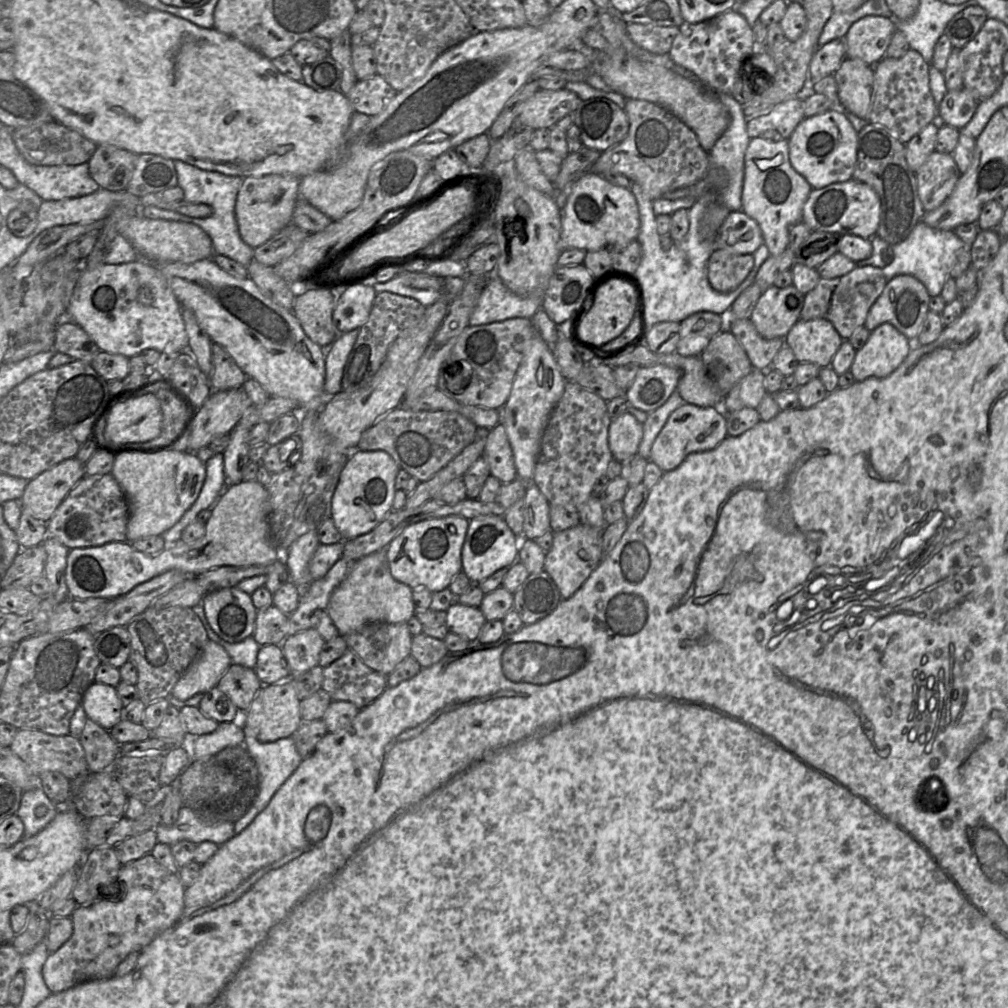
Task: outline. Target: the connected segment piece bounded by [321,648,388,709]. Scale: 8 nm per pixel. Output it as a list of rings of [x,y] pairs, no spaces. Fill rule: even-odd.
[[[349,648],[339,659],[323,668],[321,688],[329,694],[332,701],[350,702],[358,709],[363,709],[375,701],[387,687],[387,676],[366,666]]]

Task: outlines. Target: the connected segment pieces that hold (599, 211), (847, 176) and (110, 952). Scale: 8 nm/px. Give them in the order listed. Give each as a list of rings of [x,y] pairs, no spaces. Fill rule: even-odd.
[[[587,172],[569,187],[569,197],[562,210],[561,252],[577,248],[597,251],[612,246],[625,246],[637,240],[640,215],[631,189],[611,184],[602,175]]]
[[[840,107],[804,118],[787,141],[791,166],[813,189],[852,179],[857,160],[857,132]]]
[[[151,854],[123,865],[118,879],[102,888],[101,899],[78,905],[74,910],[72,936],[56,952],[49,954],[43,966],[42,974],[48,989],[55,994],[81,983],[113,977],[118,965],[130,953],[141,952],[159,934],[178,922],[183,913],[185,890],[178,874],[166,870]]]

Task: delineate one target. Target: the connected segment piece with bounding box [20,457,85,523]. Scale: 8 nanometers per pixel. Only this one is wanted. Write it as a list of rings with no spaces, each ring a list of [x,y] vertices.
[[[76,457],[66,459],[28,481],[20,499],[22,508],[41,522],[47,523],[70,490],[85,476],[85,464]]]

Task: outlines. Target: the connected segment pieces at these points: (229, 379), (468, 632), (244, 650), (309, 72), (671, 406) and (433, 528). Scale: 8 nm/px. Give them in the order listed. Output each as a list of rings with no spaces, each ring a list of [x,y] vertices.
[[[212,342],[212,374],[210,385],[213,391],[241,388],[246,381],[245,373],[233,357],[219,344]]]
[[[454,602],[446,611],[446,627],[449,632],[459,635],[469,642],[476,642],[487,621],[477,607],[469,607]]]
[[[202,602],[192,607],[192,609],[203,623],[208,638],[221,645],[226,650],[230,656],[232,664],[241,665],[251,669],[255,668],[257,662],[257,654],[261,646],[256,642],[253,635],[238,643],[226,642],[221,639],[211,628],[205,616],[204,605]]]
[[[330,55],[302,66],[302,82],[316,90],[339,90],[342,67]]]
[[[676,389],[662,406],[648,414],[647,420],[643,423],[643,437],[638,448],[639,456],[650,461],[650,450],[654,440],[670,414],[683,403],[684,401]]]
[[[448,516],[423,520],[406,527],[387,546],[387,559],[392,577],[410,588],[426,588],[432,593],[442,591],[462,571],[462,547],[469,520]]]

